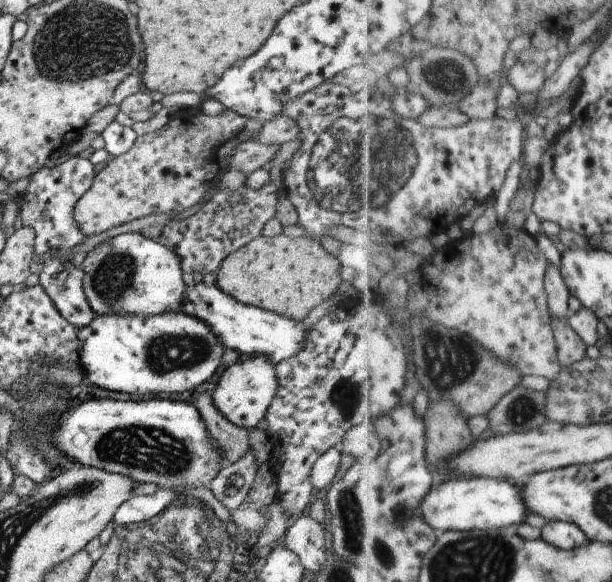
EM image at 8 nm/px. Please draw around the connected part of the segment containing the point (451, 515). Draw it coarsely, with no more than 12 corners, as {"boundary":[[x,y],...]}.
{"boundary":[[460,476],[422,515],[439,532],[520,526],[519,483]]}

